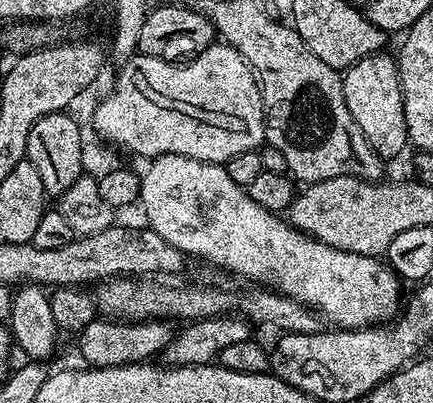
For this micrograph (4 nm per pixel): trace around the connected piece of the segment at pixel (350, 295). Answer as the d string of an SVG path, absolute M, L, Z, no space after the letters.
M165 154L150 161L147 173L142 173L139 182L138 203L143 204L147 215L146 227L152 228L169 246L181 250L188 257L200 256L227 272L236 272L247 280L260 280L260 285L270 286L283 296L314 308L328 325L341 328L369 328L390 321L400 311L399 284L396 276L382 259L365 254L353 254L337 250L305 232L298 232L282 215L257 206L249 198L246 188L237 186L229 178L222 164L210 164L188 156Z

